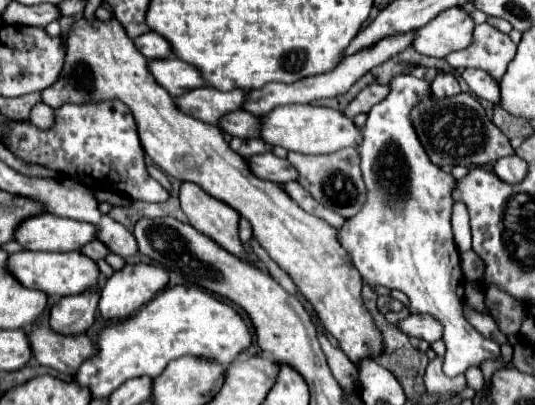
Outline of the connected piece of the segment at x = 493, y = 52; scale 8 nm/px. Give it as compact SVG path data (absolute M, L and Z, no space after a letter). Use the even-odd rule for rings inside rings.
M480 24L474 30L474 42L464 50L448 54L446 62L456 70L460 70L462 66L482 68L500 82L500 76L504 76L506 66L514 58L514 54L516 44L508 34L496 30L490 24Z

